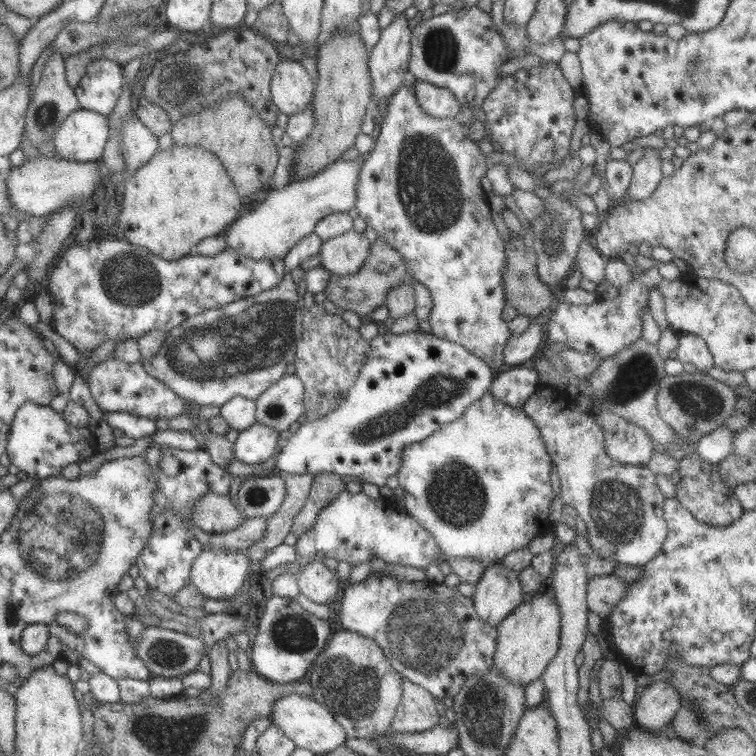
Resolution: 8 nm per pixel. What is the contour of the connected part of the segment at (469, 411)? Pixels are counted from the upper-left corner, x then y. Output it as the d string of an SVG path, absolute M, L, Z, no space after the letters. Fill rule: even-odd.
M487 392L473 402L463 413L463 416L454 420L454 422L437 429L432 436L425 438L420 442L416 442L411 446L406 447L402 452L402 465L396 476L400 487L406 492L405 500L402 503L408 514L411 514L426 530L432 533L435 541L438 543L438 548L445 558L474 558L478 560L485 568L494 566L510 554L514 550L520 550L530 544L531 540L542 534L552 532L553 524L548 519L550 512L550 504L555 499L555 493L550 483L550 472L554 467L554 462L544 445L544 438L540 435L538 427L534 420L530 419L522 408L510 408L507 404L496 400L491 392Z

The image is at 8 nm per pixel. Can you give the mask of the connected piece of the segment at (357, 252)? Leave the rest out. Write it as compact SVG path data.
M352 229L323 241L319 251L321 265L330 274L356 274L366 262L371 248L366 235Z

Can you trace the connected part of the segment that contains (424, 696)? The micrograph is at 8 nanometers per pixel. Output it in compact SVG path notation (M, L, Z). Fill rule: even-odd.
M403 679L403 694L391 728L396 732L415 733L432 730L438 725L437 699L420 685Z

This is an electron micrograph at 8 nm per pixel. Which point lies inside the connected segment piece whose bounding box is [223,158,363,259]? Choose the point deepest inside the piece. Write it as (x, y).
(267, 229)

